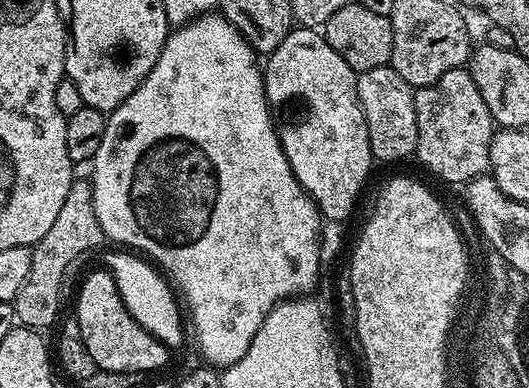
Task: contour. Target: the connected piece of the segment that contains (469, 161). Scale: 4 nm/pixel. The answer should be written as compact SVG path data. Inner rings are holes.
M455 68L438 82L415 89L414 110L418 114L418 146L414 153L434 175L448 184L467 185L475 176L489 171L490 146L494 135L494 121L471 71Z

